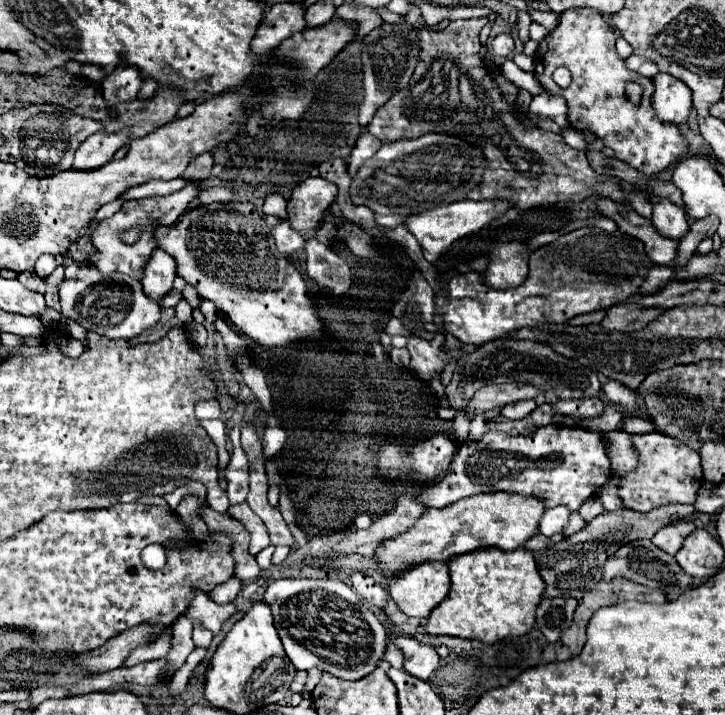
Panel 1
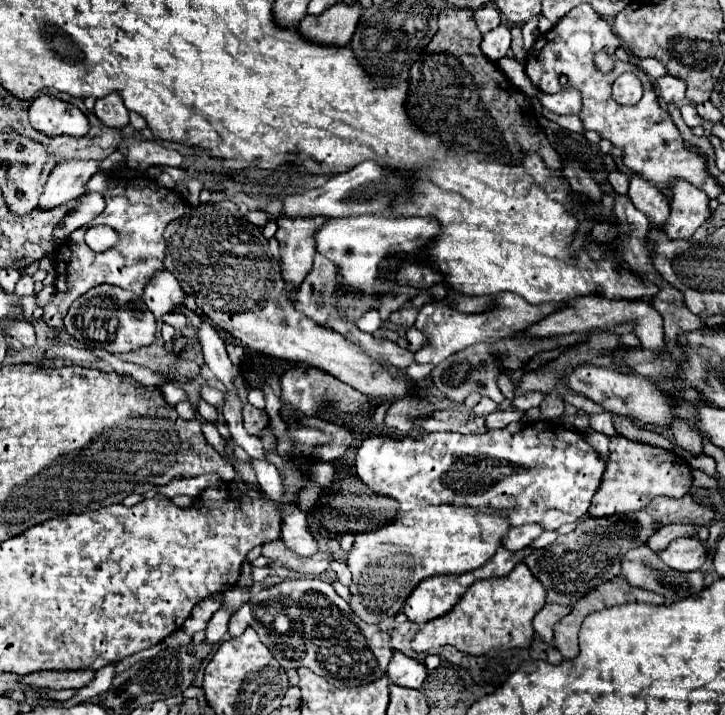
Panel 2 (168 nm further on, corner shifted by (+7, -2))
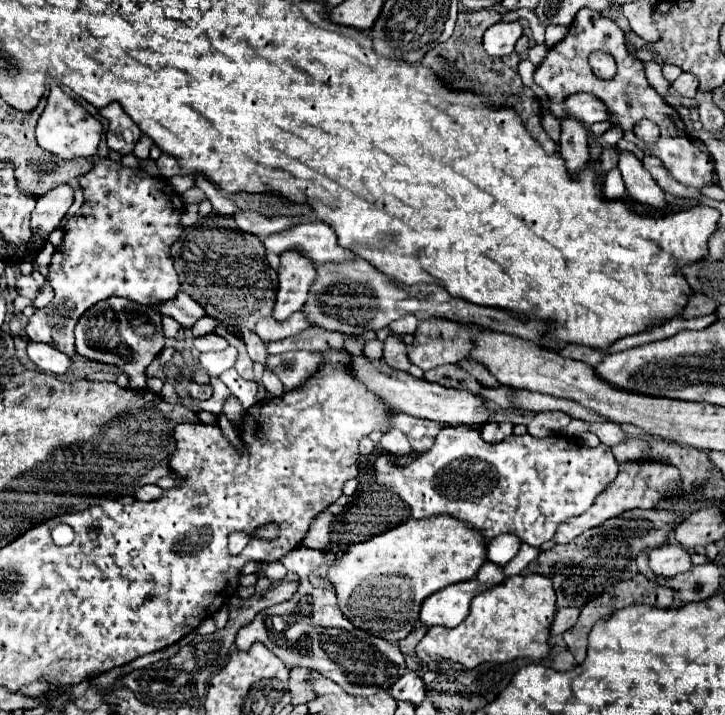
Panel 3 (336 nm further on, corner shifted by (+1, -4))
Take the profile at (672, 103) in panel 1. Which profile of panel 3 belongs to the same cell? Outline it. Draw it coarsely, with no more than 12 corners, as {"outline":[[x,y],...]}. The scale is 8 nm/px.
{"outline":[[683,74],[671,84],[679,96],[695,98],[697,78]]}

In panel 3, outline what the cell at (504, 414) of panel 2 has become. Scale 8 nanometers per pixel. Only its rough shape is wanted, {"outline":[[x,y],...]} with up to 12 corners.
{"outline":[[489,422],[481,428],[487,442],[503,442],[513,432],[507,422]]}

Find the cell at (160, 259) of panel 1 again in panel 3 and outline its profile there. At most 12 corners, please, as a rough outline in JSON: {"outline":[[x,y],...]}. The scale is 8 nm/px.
{"outline":[[179,292],[159,312],[175,318],[181,328],[193,328],[207,316],[191,296]]}

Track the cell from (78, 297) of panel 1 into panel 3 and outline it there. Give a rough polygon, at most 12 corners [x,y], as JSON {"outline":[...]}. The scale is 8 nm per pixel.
{"outline":[[99,302],[77,322],[77,354],[119,366],[131,390],[165,348],[155,310],[137,324]]}

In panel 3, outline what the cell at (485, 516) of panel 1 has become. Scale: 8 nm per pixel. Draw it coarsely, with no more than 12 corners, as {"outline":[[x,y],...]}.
{"outline":[[409,518],[329,566],[339,610],[391,642],[473,578],[483,538]]}

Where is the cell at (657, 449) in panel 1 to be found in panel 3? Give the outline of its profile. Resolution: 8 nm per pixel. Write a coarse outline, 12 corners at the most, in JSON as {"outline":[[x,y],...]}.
{"outline":[[625,462],[595,504],[559,524],[553,542],[633,508],[653,508],[679,484],[675,466]]}

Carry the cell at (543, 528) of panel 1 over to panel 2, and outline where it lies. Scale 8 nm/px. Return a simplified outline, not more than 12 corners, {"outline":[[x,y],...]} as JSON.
{"outline":[[541,524],[511,528],[503,546],[513,552],[531,544],[541,532]]}

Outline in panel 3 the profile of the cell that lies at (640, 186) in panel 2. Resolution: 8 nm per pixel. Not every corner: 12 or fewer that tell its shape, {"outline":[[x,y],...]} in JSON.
{"outline":[[619,152],[627,194],[665,206],[665,192],[631,152]]}

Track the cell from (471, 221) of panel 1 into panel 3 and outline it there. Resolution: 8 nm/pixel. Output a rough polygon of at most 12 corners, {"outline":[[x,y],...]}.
{"outline":[[323,222],[265,238],[267,252],[297,250],[315,264],[355,258]]}

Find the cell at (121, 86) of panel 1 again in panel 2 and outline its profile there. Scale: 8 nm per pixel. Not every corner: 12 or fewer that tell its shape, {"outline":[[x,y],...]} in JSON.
{"outline":[[119,92],[95,102],[95,114],[111,128],[129,124]]}

